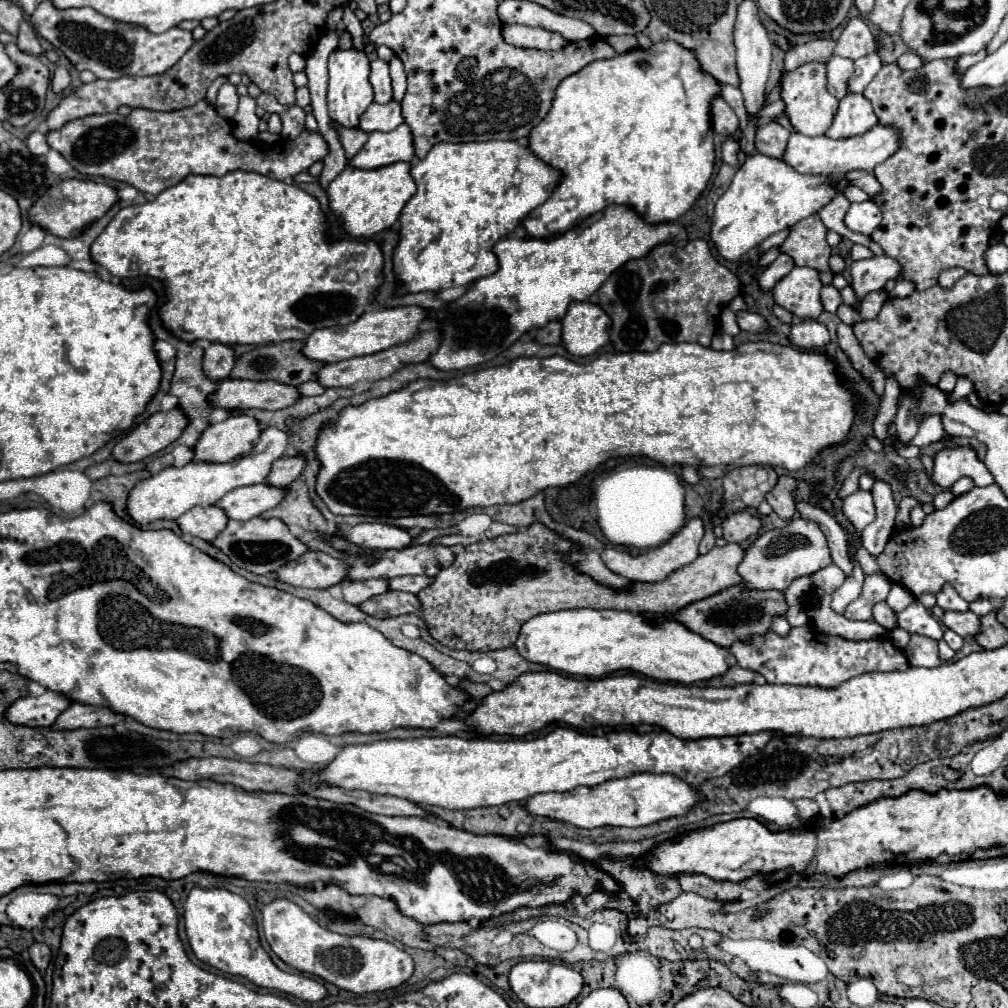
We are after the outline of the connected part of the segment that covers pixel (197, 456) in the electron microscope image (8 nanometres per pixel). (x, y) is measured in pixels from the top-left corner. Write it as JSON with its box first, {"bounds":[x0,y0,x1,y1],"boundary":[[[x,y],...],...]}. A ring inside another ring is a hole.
{"bounds":[194,414,260,462],"boundary":[[[234,414],[202,432],[194,446],[194,460],[230,462],[248,454],[260,436],[260,422],[248,414]]]}

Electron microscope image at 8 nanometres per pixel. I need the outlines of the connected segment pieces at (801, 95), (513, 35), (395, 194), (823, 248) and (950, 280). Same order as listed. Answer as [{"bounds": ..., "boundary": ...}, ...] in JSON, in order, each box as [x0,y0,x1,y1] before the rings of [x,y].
[{"bounds":[780,64,838,136],"boundary":[[[804,64],[796,68],[794,72],[788,72],[780,80],[782,84],[782,100],[786,102],[786,114],[794,126],[796,132],[804,136],[820,136],[826,134],[830,124],[834,122],[834,116],[838,112],[838,100],[828,94],[826,90],[826,68],[824,64]]]},{"bounds":[502,26,568,50],"boundary":[[[504,26],[502,36],[506,42],[520,48],[538,48],[538,50],[562,50],[568,40],[558,36],[558,32],[550,32],[546,28],[532,26]]]},{"bounds":[328,162,416,238],"boundary":[[[394,162],[374,170],[362,170],[348,164],[344,172],[330,182],[328,186],[330,206],[344,222],[344,228],[350,236],[370,238],[376,232],[390,228],[398,220],[402,208],[416,192],[416,184],[414,178],[410,176],[410,168],[412,168],[410,162]]]},{"bounds":[780,214,834,284],"boundary":[[[816,214],[808,216],[790,228],[790,236],[780,246],[780,252],[792,256],[796,266],[816,268],[822,276],[822,282],[830,284],[834,274],[828,270],[828,258],[832,250],[826,244],[826,232],[826,226]]]},{"bounds":[938,268,966,288],"boundary":[[[948,268],[948,270],[944,270],[944,272],[940,274],[938,284],[940,284],[942,288],[952,288],[952,286],[956,284],[956,280],[960,280],[964,274],[966,274],[966,272],[964,272],[962,268]]]}]

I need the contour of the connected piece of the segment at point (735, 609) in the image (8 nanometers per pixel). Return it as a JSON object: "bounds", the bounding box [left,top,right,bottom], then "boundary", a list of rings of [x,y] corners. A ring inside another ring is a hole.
{"bounds":[672,584,786,648],"boundary":[[[742,584],[732,586],[728,590],[722,590],[710,598],[704,598],[700,602],[694,602],[680,612],[672,614],[678,622],[682,622],[692,632],[698,632],[706,640],[728,648],[734,640],[748,640],[752,634],[764,634],[772,626],[772,618],[776,614],[784,616],[786,602],[784,594],[778,590],[758,592],[758,590],[746,590]]]}

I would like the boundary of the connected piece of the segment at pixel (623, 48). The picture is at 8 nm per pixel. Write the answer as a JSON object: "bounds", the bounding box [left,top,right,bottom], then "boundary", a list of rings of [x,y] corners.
{"bounds":[604,36,638,54],"boundary":[[[606,36],[604,40],[606,40],[618,54],[628,52],[628,50],[632,50],[632,48],[638,46],[638,42],[636,42],[634,36]]]}

